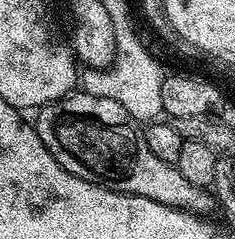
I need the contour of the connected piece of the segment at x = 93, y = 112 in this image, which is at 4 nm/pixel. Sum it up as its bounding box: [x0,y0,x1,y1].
[35,91,215,215]

